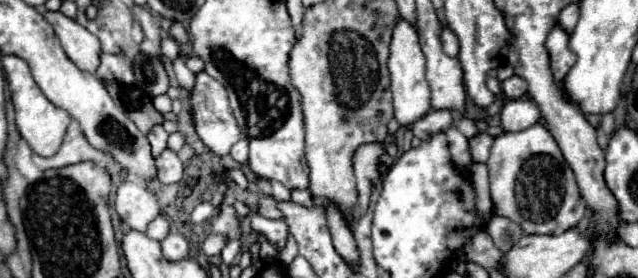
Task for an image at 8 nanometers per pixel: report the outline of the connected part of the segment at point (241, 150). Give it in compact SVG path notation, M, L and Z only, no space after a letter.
M241 138L241 140L231 148L231 156L233 156L233 160L237 160L239 164L245 164L245 162L247 162L247 154L249 154L247 138Z

